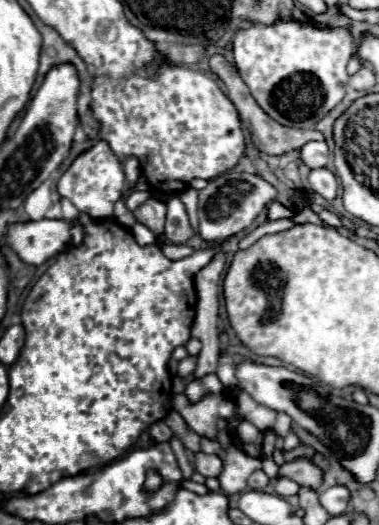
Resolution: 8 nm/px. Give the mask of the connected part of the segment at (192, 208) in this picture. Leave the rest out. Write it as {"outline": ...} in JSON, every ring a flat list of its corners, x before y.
{"outline":[[187,187,179,193,175,193,187,207,187,213,189,213,189,219,191,219,191,225,193,229,197,229,197,191,193,187]]}

